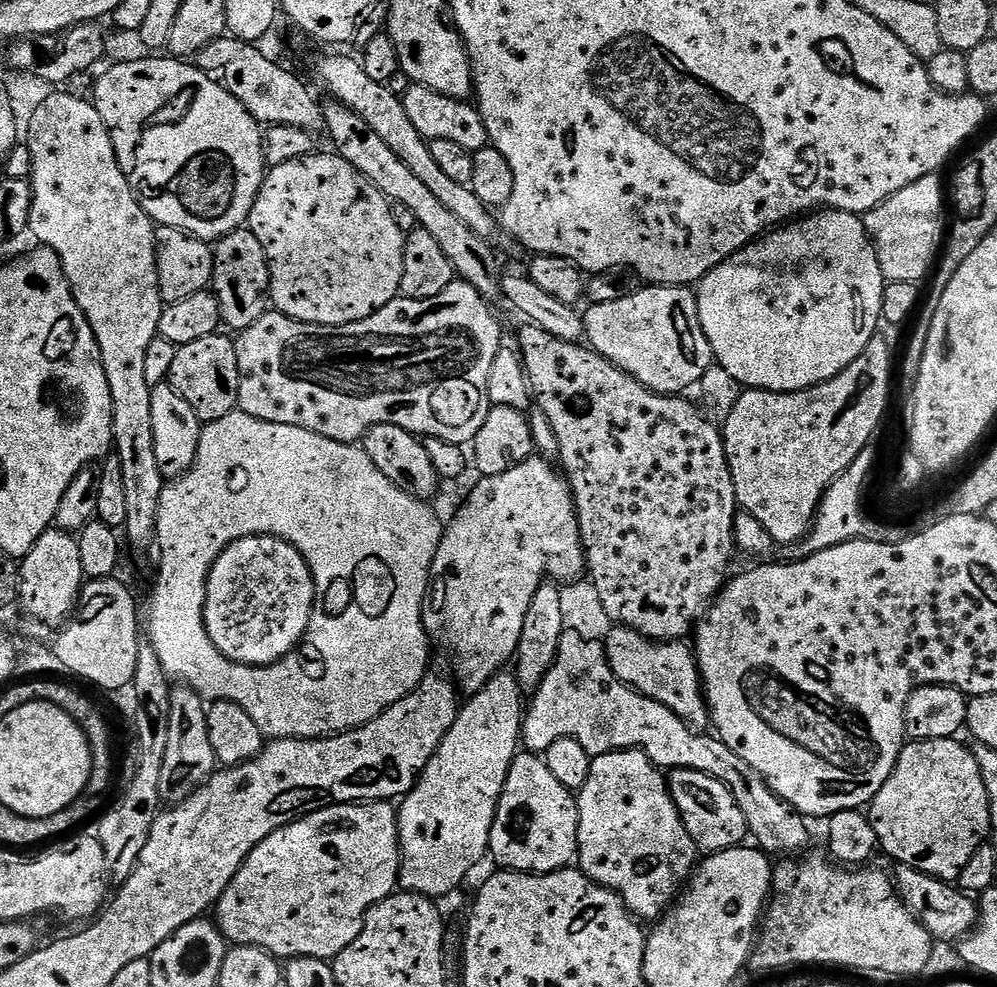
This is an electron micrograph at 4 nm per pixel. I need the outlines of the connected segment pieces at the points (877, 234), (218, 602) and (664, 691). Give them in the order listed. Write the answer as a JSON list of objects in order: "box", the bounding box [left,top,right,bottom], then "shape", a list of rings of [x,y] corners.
[{"box":[863,174,946,284],"shape":[[[936,174],[918,178],[918,182],[906,186],[897,196],[884,200],[863,217],[872,245],[876,247],[876,257],[885,281],[916,284],[933,271],[934,261],[946,236],[946,188],[940,185],[940,178]]]},{"box":[204,536,317,667],"shape":[[[247,536],[232,543],[211,568],[204,625],[214,646],[226,658],[264,667],[299,647],[317,598],[309,564],[293,544],[276,536]]]},{"box":[602,626,710,729],"shape":[[[616,626],[611,630],[613,632],[603,637],[602,643],[619,680],[646,698],[674,710],[691,728],[707,729],[710,724],[708,702],[704,699],[704,685],[700,682],[700,667],[696,665],[693,649],[689,645],[687,648],[684,642],[651,640],[629,628]]]}]

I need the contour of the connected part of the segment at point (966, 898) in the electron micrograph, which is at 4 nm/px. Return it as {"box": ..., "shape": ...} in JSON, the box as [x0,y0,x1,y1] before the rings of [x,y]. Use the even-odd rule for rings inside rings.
{"box":[894,864,978,945],"shape":[[[905,864],[895,869],[894,883],[900,901],[920,921],[920,925],[932,935],[933,941],[955,945],[976,927],[978,904],[969,893],[961,890],[955,883],[927,876],[925,872],[914,870]]]}

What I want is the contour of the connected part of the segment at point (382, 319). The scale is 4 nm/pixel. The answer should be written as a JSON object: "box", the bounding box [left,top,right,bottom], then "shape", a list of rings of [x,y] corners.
{"box":[234,282,502,446],"shape":[[[454,282],[450,286],[446,286],[446,290],[442,290],[442,294],[429,300],[397,299],[389,304],[383,312],[378,312],[367,322],[361,323],[358,330],[349,331],[347,334],[321,334],[319,331],[301,324],[299,320],[292,320],[289,316],[283,316],[281,312],[270,310],[254,326],[239,333],[234,340],[238,354],[238,374],[240,375],[239,411],[250,414],[250,418],[258,418],[262,422],[274,422],[282,426],[298,426],[302,430],[322,434],[322,438],[330,438],[334,442],[343,444],[356,444],[363,441],[365,435],[374,426],[393,424],[402,426],[402,430],[412,433],[417,438],[433,436],[461,446],[467,445],[474,440],[482,429],[483,423],[486,422],[490,409],[486,381],[490,378],[490,366],[494,366],[494,358],[502,346],[500,324],[496,321],[495,314],[488,308],[491,308],[489,301],[480,296],[472,286],[463,282]]]}

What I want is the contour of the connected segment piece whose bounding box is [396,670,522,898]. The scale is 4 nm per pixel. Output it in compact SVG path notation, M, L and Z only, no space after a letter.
M501 670L493 676L492 681L487 684L482 691L475 693L472 700L463 705L456 713L456 721L451 730L444 736L443 742L438 746L436 753L430 758L428 765L424 767L424 773L416 781L416 785L408 792L408 795L399 801L396 813L396 822L400 831L400 879L399 887L406 892L417 892L420 896L437 898L436 896L448 896L468 875L472 872L472 867L479 862L488 852L490 842L490 830L492 829L492 819L496 813L496 807L500 801L500 795L504 792L504 783L508 777L508 771L512 765L512 759L518 755L518 749L522 744L522 704L520 708L520 696L522 689L516 681L515 675L511 671Z

